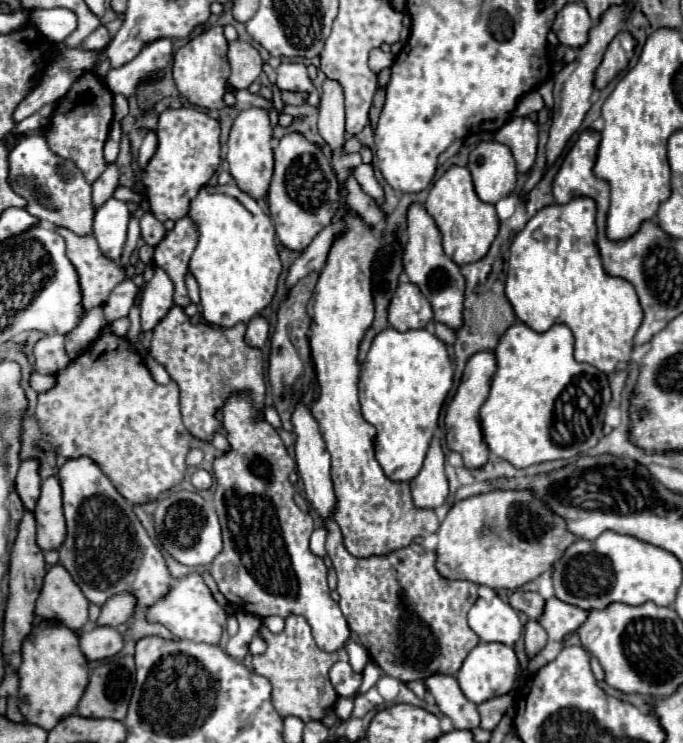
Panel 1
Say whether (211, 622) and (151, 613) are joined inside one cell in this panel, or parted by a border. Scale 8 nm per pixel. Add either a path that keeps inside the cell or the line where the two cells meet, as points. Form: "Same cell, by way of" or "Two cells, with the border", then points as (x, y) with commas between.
Same cell, by way of (181, 622)

